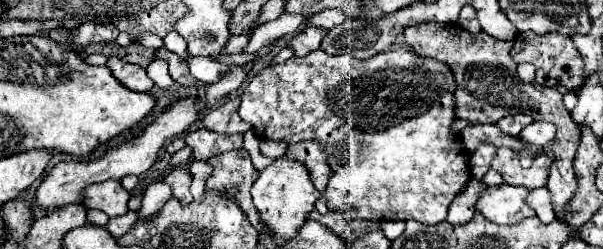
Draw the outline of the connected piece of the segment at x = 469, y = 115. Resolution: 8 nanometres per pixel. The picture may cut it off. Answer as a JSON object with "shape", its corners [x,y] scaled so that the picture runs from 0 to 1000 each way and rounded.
{"shape":[[[703,92],[670,116],[673,173],[697,229],[716,229],[740,253],[750,277],[756,325],[756,478],[773,478],[789,494],[793,478],[826,494],[833,470],[846,454],[879,454],[886,478],[915,486],[922,502],[922,566],[919,582],[919,655],[912,671],[909,767],[915,783],[915,823],[925,888],[935,888],[939,815],[949,799],[959,751],[959,711],[952,695],[952,631],[962,582],[962,510],[949,486],[942,438],[932,414],[932,382],[922,357],[896,357],[882,333],[866,325],[856,301],[856,253],[846,229],[849,165],[826,165],[809,133],[796,124],[793,141],[776,133],[760,92],[730,100],[730,92]]]}

